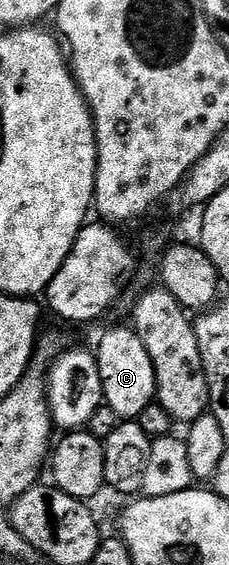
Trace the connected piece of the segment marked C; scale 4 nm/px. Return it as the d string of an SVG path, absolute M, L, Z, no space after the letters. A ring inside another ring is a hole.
M133 327L110 328L98 340L98 348L93 349L95 360L98 362L99 380L102 383L102 399L105 407L111 408L118 415L118 418L138 418L142 411L155 399L154 391L154 367L148 352L144 350L138 335Z

